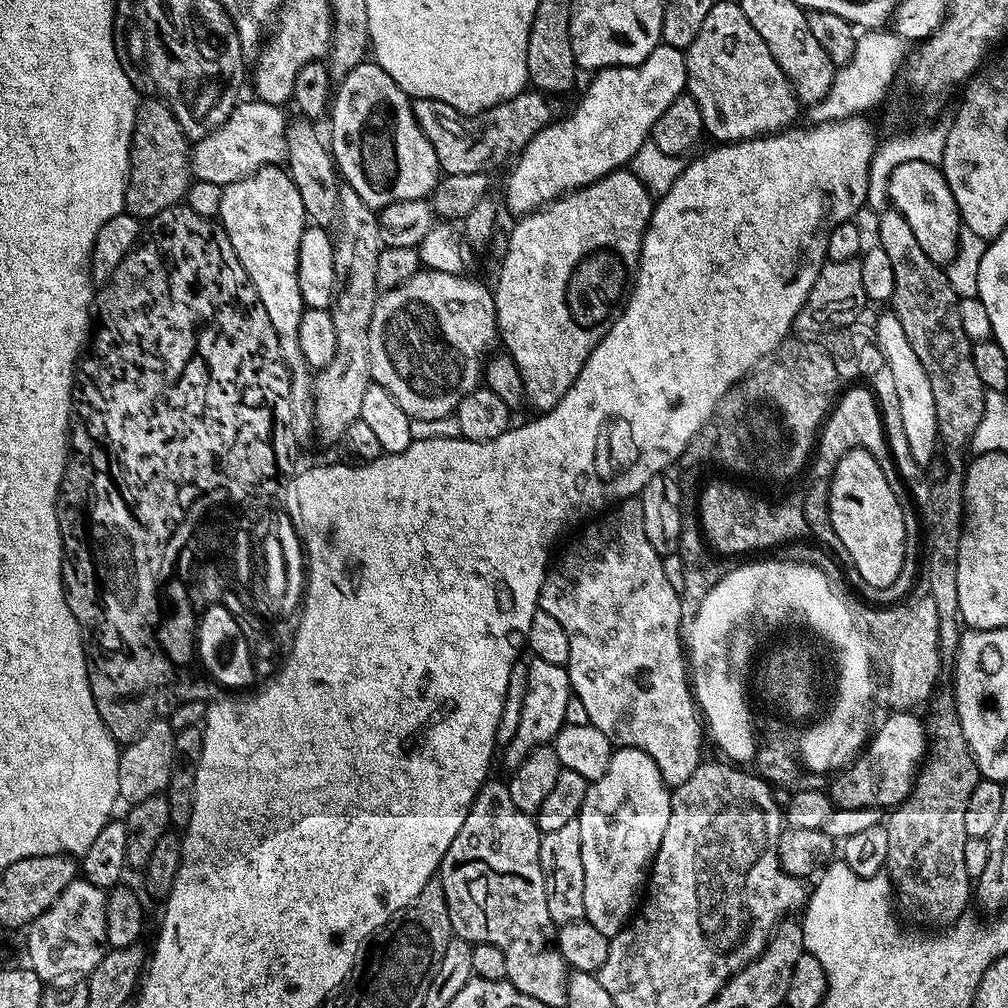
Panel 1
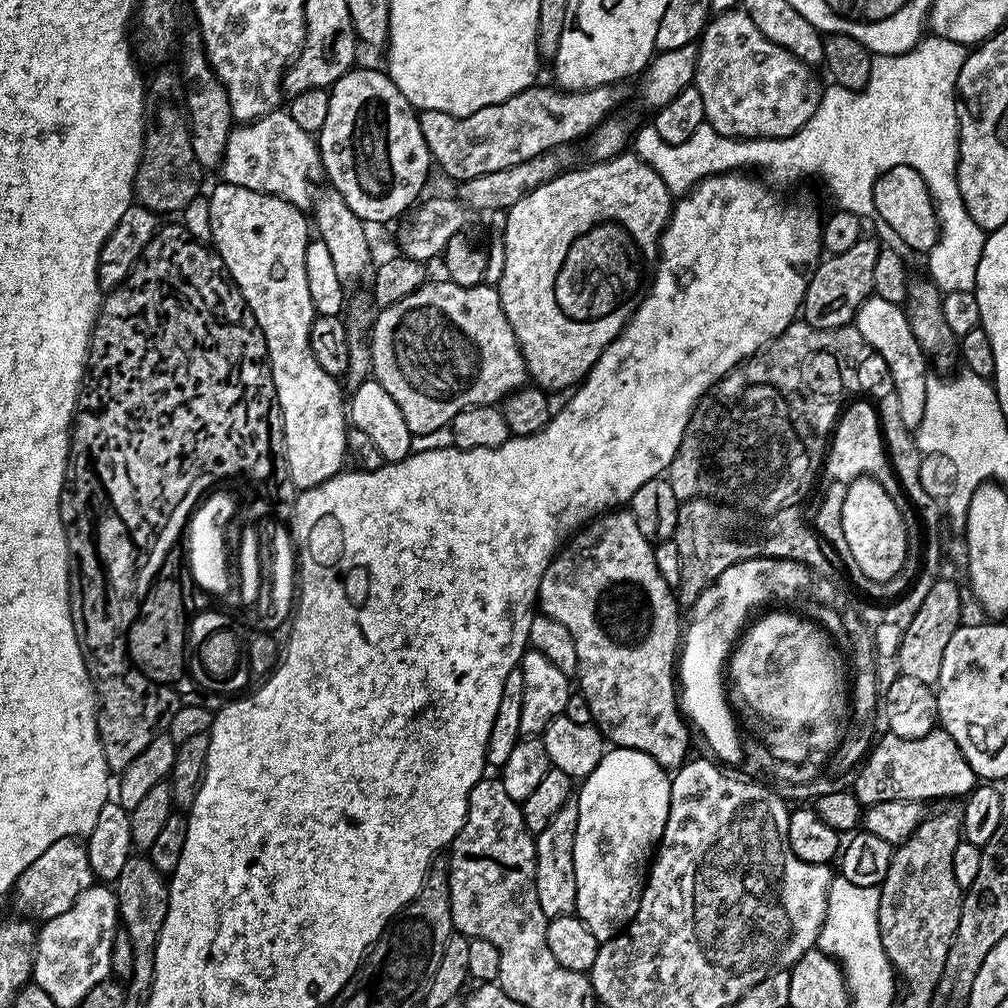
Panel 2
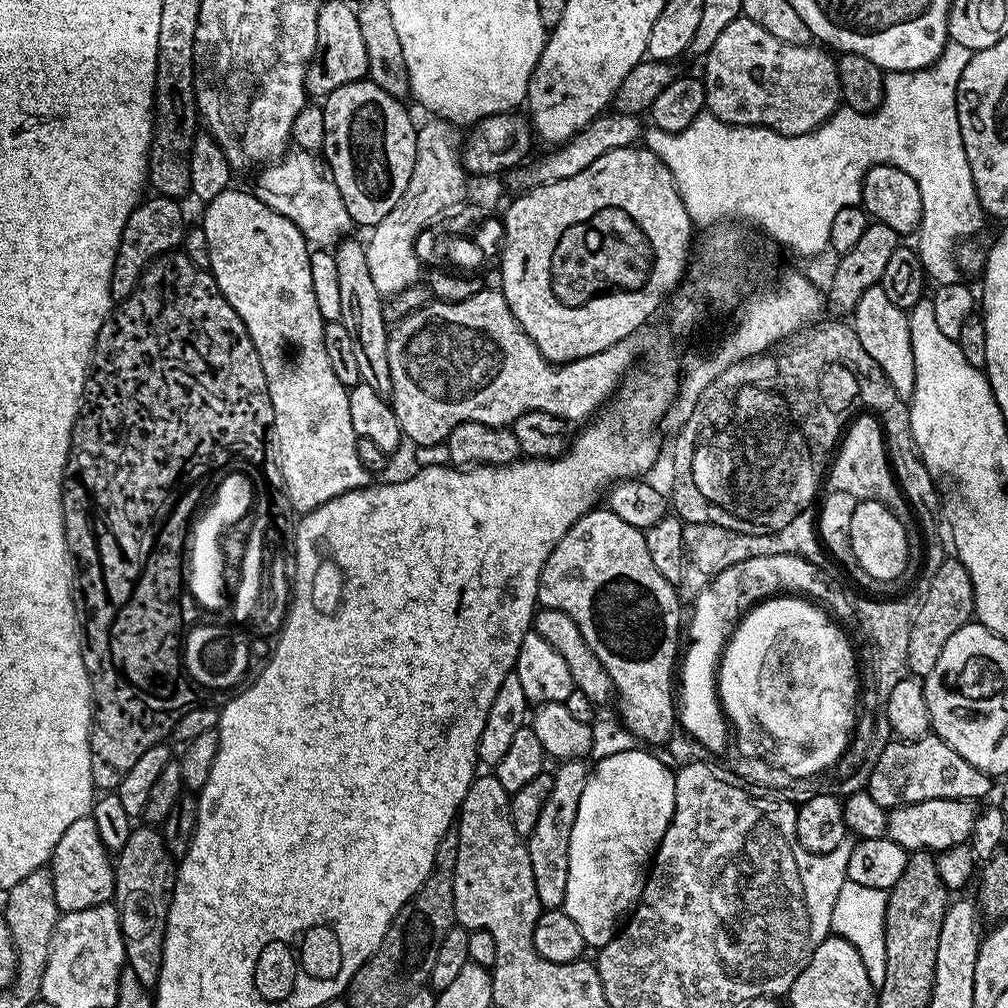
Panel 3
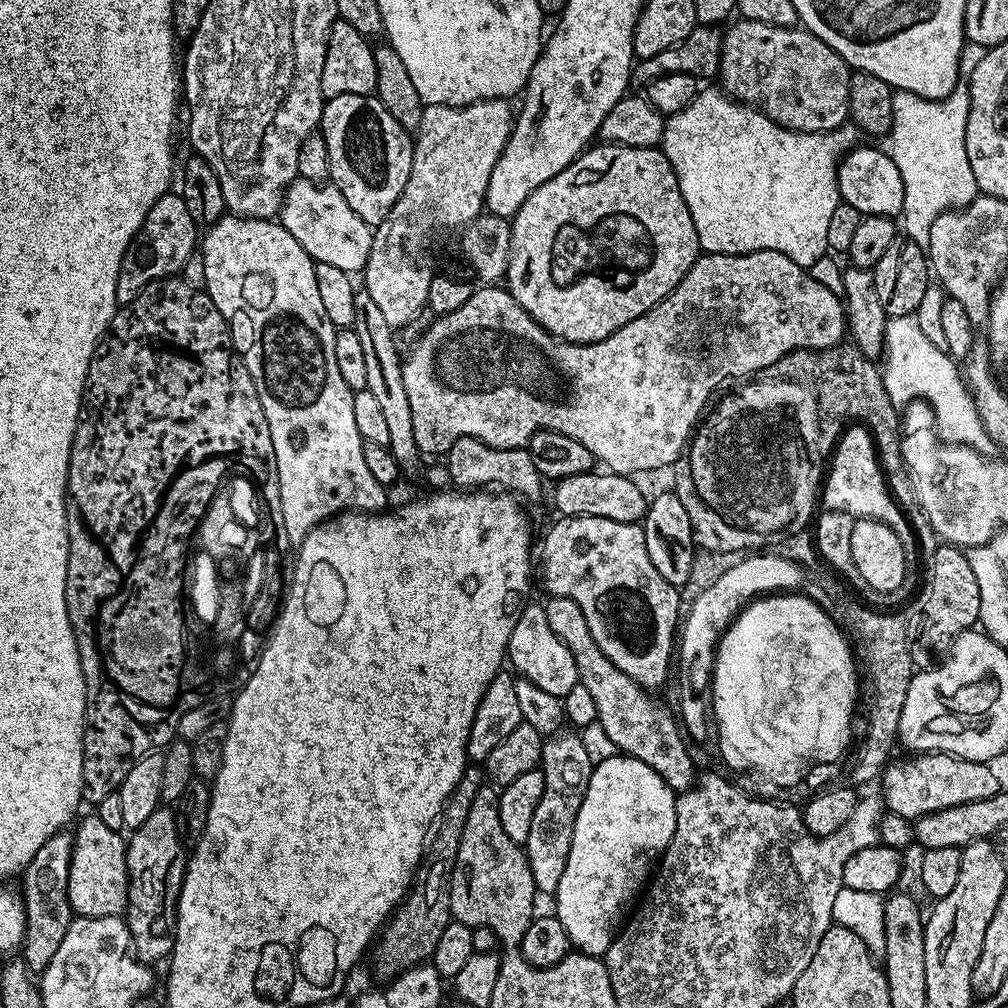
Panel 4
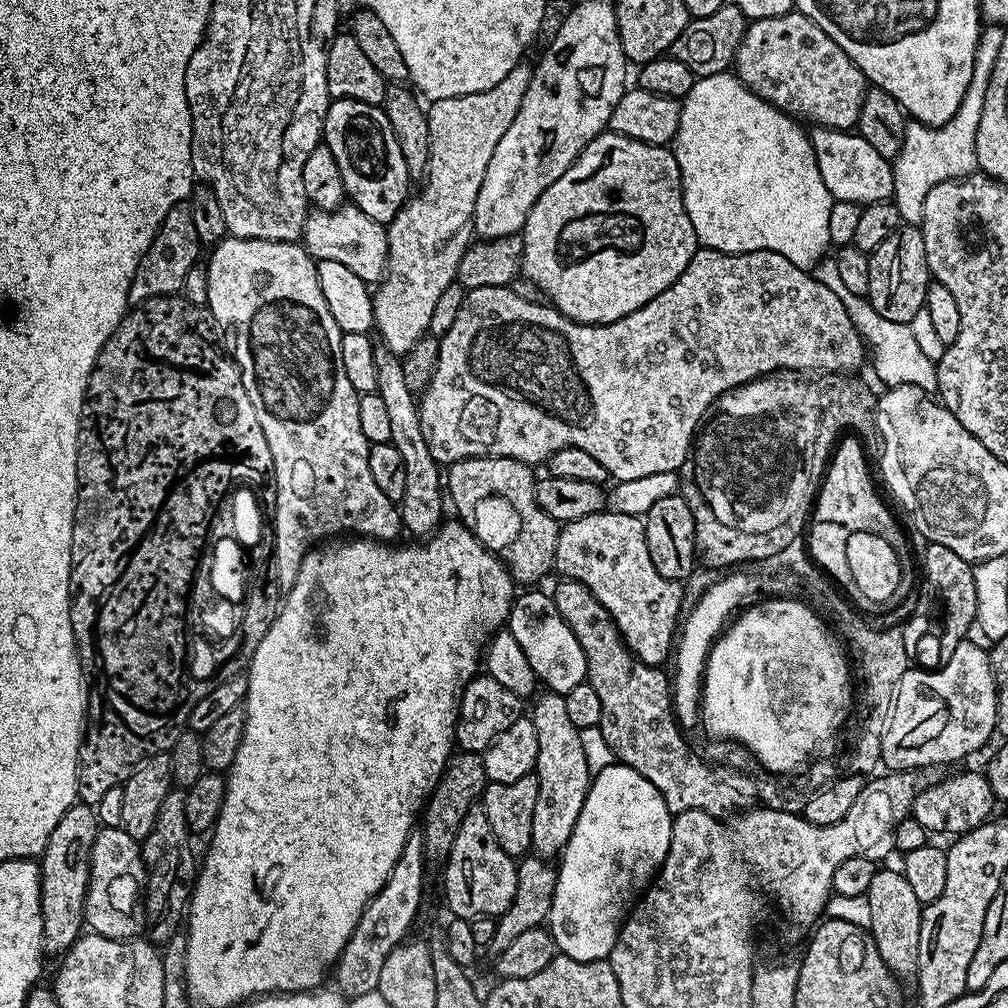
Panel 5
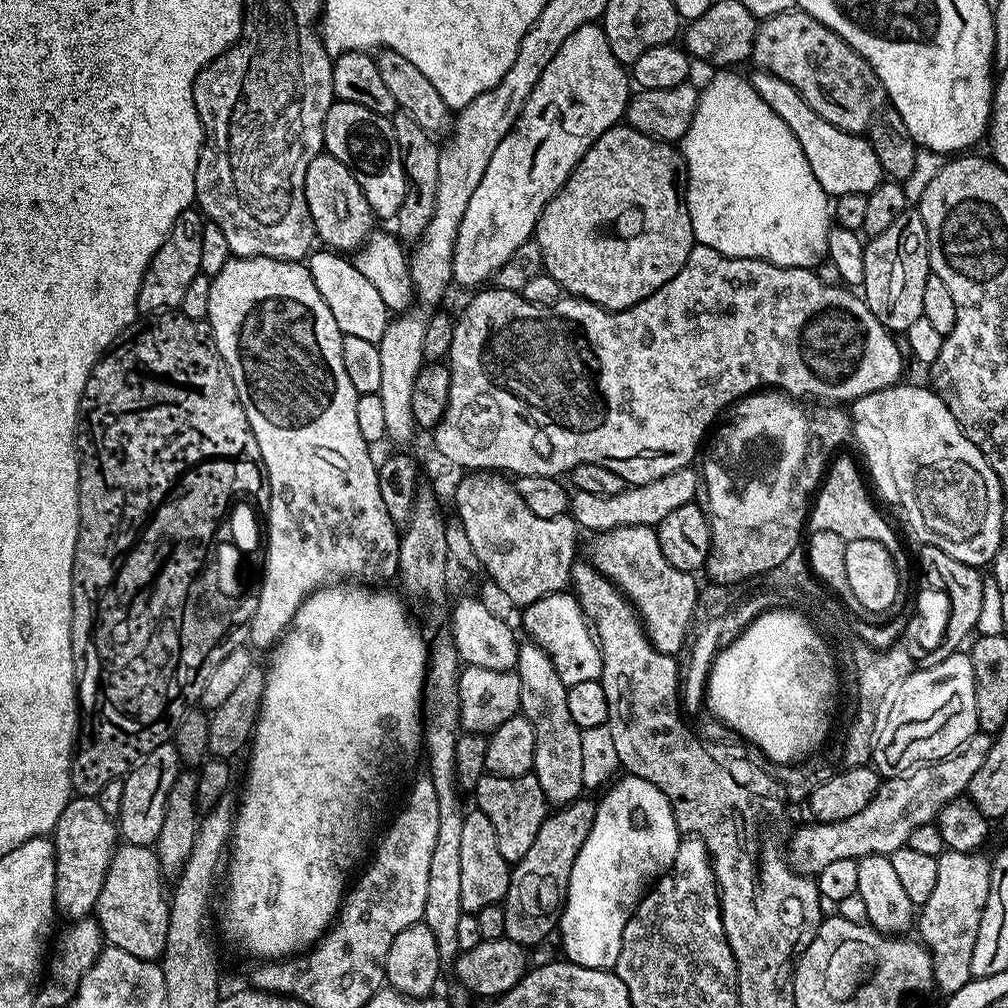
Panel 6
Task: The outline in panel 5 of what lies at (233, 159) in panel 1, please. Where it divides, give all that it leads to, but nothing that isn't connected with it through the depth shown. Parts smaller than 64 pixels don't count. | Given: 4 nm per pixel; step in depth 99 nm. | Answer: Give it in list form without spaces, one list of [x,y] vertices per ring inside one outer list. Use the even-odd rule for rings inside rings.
[[[353,204],[341,205],[338,209],[317,209],[311,211],[304,223],[302,243],[316,261],[341,262],[358,278],[369,284],[383,279],[388,262],[388,231],[385,225],[374,222]]]

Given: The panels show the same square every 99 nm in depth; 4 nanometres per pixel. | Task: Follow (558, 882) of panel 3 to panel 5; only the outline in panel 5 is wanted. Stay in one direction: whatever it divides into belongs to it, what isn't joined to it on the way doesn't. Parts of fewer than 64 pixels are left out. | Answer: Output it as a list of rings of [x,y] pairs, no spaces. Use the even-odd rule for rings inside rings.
[[[545,691],[535,697],[534,703],[536,705],[530,709],[534,727],[538,729],[538,762],[534,775],[540,779],[540,785],[538,802],[534,802],[531,851],[537,856],[556,858],[570,842],[570,834],[574,834],[578,814],[582,814],[582,806],[586,802],[590,773],[582,750],[580,729],[570,722],[563,696]]]

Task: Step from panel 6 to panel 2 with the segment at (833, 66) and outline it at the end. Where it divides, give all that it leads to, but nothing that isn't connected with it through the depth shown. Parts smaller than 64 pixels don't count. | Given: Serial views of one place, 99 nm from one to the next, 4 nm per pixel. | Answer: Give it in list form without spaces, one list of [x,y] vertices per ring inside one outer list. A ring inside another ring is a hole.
[[[742,10],[718,12],[698,41],[694,86],[702,94],[704,119],[718,134],[735,140],[786,138],[818,110],[822,83],[813,69],[770,42]]]

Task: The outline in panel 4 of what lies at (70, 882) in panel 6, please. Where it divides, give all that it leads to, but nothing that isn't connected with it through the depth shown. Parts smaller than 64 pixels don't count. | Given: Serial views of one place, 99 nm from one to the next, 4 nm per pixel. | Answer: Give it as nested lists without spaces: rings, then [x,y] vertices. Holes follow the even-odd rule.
[[[68,830],[56,832],[42,844],[38,854],[30,858],[22,873],[24,879],[24,942],[22,958],[28,963],[28,969],[43,974],[50,958],[58,946],[62,946],[62,938],[66,938],[66,930],[72,924],[74,913],[68,901],[68,879],[70,878],[70,858],[72,857],[73,833]]]

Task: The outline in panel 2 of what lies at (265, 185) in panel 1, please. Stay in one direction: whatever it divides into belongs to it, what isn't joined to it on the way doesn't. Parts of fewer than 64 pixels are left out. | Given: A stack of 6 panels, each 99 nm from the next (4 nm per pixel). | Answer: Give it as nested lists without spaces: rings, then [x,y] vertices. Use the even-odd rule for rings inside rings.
[[[218,183],[208,196],[210,206],[211,243],[221,256],[229,279],[235,284],[246,306],[257,319],[269,350],[269,366],[273,372],[278,406],[284,427],[282,457],[288,464],[288,476],[297,490],[313,488],[336,476],[345,467],[348,451],[346,434],[350,427],[346,419],[346,396],[340,393],[341,381],[326,374],[310,350],[310,326],[318,313],[310,302],[310,285],[306,283],[306,250],[310,239],[310,220],[301,209],[270,193],[260,193],[243,186]]]

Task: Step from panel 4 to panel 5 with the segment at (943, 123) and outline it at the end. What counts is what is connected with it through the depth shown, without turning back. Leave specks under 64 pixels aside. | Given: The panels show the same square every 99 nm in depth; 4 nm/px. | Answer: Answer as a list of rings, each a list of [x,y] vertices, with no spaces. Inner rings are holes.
[[[972,76],[970,86],[962,98],[962,106],[941,128],[933,128],[929,125],[919,122],[908,122],[904,125],[904,145],[897,154],[894,161],[894,171],[896,174],[896,191],[894,193],[894,202],[900,211],[900,218],[903,223],[919,225],[924,218],[924,203],[926,194],[934,190],[947,180],[961,180],[964,176],[973,175],[977,171],[976,167],[976,131],[978,122],[982,122],[982,102],[986,96],[986,87],[984,80],[980,76]]]

